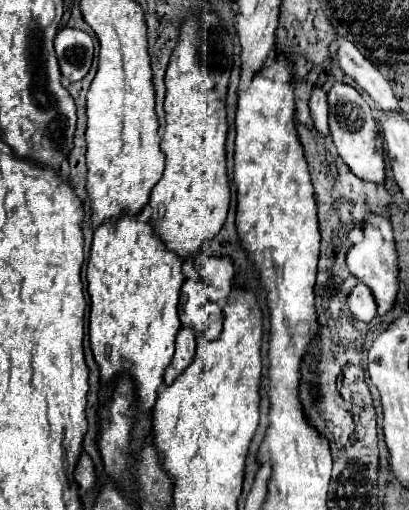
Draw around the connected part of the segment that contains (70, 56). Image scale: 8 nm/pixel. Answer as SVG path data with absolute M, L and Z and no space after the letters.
M66 27L58 31L54 47L56 47L62 77L66 81L74 83L86 77L86 73L90 71L92 53L94 53L94 45L88 33Z

